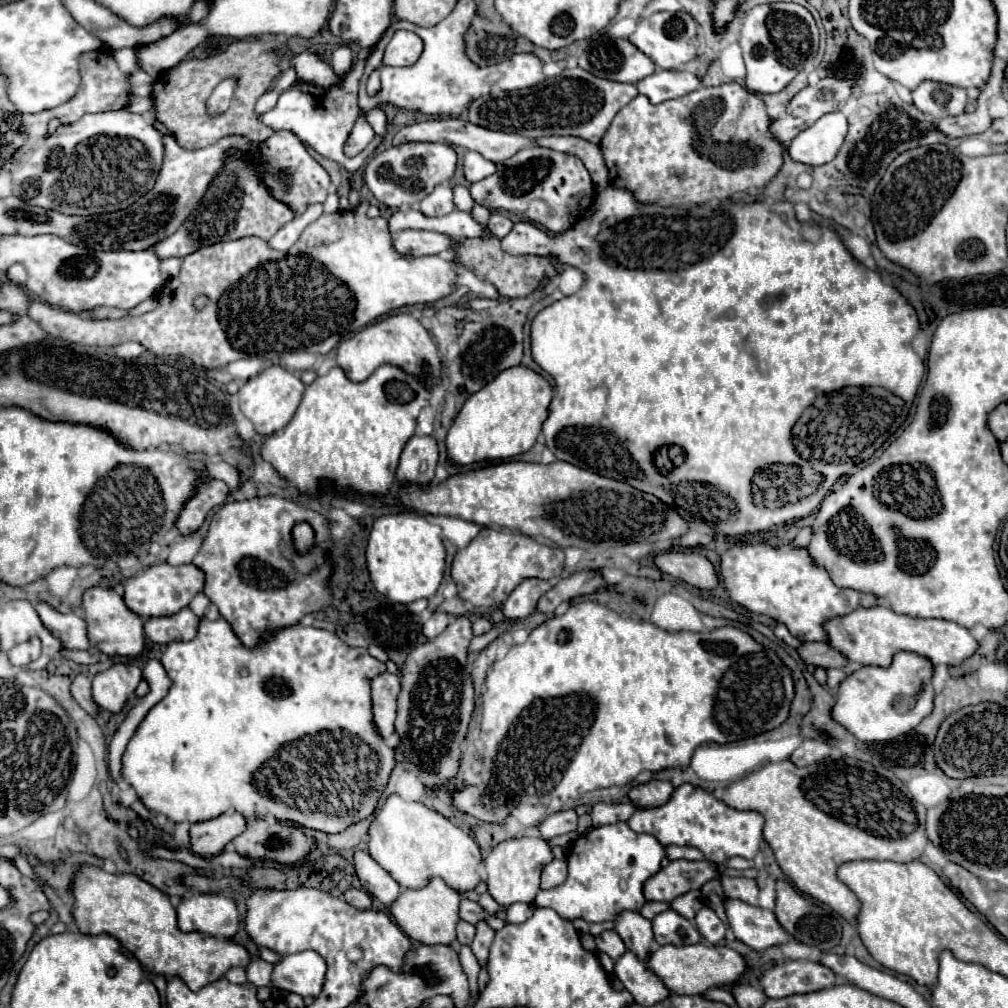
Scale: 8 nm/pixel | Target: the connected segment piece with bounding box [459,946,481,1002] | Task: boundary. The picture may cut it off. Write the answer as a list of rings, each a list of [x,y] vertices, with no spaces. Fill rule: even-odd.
[[[463,946],[463,948],[461,948],[461,952],[459,952],[459,962],[461,962],[461,966],[463,966],[463,972],[465,972],[467,978],[469,978],[469,986],[471,986],[471,1002],[475,1002],[477,996],[479,996],[477,974],[479,974],[481,966],[479,966],[479,962],[477,962],[477,958],[473,956],[473,952],[471,952],[469,946]]]

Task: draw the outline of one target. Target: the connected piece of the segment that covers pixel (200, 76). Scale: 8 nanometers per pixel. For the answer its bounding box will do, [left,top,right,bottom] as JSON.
[153,40,287,150]

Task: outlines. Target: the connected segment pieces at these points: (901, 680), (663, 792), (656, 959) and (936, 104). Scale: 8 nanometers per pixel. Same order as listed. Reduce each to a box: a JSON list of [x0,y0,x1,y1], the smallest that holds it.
[[833,652,933,742],[629,780,673,808],[645,942,745,994],[911,80,967,116]]

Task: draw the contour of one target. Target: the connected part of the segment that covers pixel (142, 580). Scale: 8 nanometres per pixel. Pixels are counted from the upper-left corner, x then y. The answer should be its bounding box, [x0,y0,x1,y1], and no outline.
[123,562,205,618]

